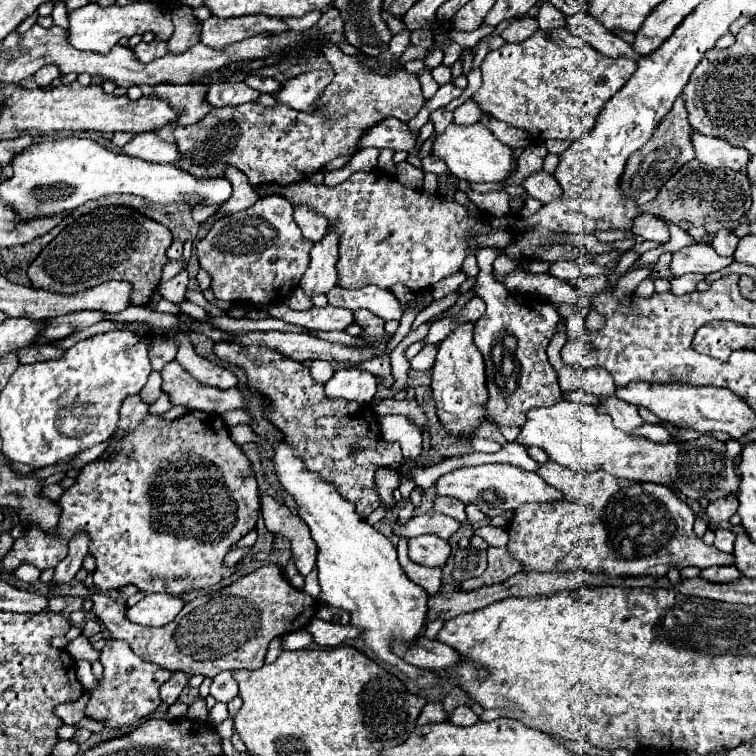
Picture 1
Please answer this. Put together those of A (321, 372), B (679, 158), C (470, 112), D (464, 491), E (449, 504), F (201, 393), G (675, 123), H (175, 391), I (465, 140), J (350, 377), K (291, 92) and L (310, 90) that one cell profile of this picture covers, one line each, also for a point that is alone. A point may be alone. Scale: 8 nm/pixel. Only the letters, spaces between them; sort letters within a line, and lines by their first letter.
A
B G
C
D
E
F H
I
J
K L

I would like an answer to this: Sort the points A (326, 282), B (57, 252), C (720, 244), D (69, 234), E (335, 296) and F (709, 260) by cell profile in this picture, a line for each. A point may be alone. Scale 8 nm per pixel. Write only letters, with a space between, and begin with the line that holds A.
A
B D
C
E
F

